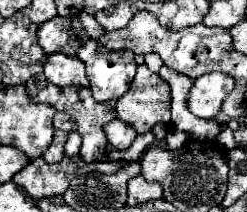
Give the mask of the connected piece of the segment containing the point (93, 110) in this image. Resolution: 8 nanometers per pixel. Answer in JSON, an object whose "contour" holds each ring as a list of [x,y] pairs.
{"contour":[[[37,74],[35,78],[31,78],[31,82],[27,82],[27,94],[31,96],[33,102],[47,102],[47,104],[53,104],[59,112],[69,114],[69,118],[77,124],[77,132],[83,136],[79,158],[83,158],[85,162],[103,162],[107,158],[107,138],[105,138],[105,132],[103,132],[103,126],[117,116],[115,114],[117,100],[97,102],[97,100],[93,100],[89,88],[81,88],[81,86],[79,88],[77,86],[59,88],[59,86],[47,82],[43,78],[43,74]]]}

